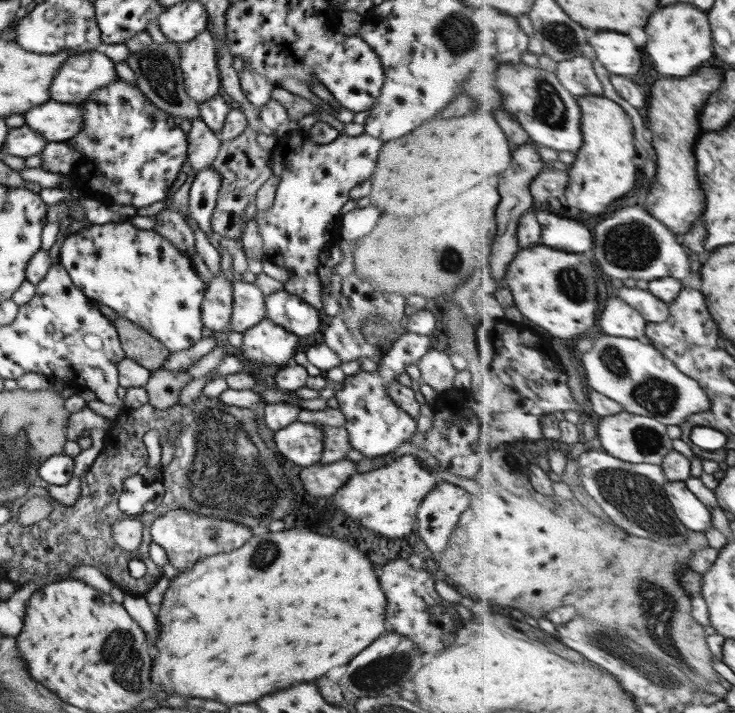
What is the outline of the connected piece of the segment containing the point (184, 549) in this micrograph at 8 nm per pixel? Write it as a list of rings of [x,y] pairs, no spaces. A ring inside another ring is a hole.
[[[178,508],[162,514],[150,524],[151,541],[163,548],[168,563],[179,571],[183,571],[195,560],[205,556],[229,552],[239,548],[251,536],[251,529],[231,520],[216,519],[209,515],[197,515],[195,511]]]

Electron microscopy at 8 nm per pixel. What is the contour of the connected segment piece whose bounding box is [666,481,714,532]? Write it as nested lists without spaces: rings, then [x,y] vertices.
[[[670,481],[666,491],[677,516],[691,531],[707,532],[714,528],[710,508],[691,491],[686,481]]]

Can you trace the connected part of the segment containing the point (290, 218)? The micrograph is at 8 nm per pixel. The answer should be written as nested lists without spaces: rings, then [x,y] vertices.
[[[367,134],[359,136],[338,135],[328,144],[313,144],[303,135],[303,144],[293,148],[293,138],[278,138],[271,151],[271,174],[278,177],[274,198],[265,211],[256,211],[253,220],[259,226],[261,249],[264,260],[290,271],[293,277],[283,283],[283,289],[291,296],[307,302],[311,308],[322,309],[319,299],[319,279],[317,268],[319,250],[325,250],[325,244],[331,236],[338,236],[341,212],[340,208],[348,201],[351,188],[367,180],[373,172],[375,158],[381,148],[381,140]]]

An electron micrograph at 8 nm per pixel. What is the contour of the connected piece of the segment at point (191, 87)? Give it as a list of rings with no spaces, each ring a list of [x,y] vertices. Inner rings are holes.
[[[201,31],[194,39],[175,45],[179,51],[185,94],[198,105],[217,95],[220,86],[216,66],[217,43],[209,31]]]

